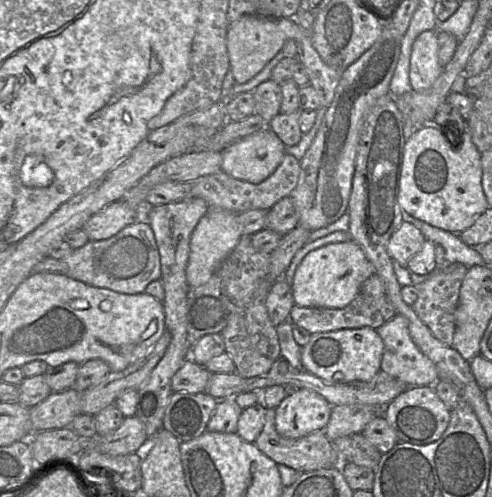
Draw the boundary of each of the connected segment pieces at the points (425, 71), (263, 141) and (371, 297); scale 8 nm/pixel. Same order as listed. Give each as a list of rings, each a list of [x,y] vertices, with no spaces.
[[[437,30],[423,31],[415,39],[410,59],[410,83],[417,92],[430,88],[441,75]]]
[[[268,127],[233,142],[221,153],[224,172],[236,179],[259,184],[281,164],[286,146]]]
[[[377,274],[366,279],[357,296],[342,309],[307,308],[294,305],[290,311],[289,321],[306,329],[310,334],[330,332],[341,329],[358,329],[370,327],[377,329],[397,313],[392,305],[383,281]]]

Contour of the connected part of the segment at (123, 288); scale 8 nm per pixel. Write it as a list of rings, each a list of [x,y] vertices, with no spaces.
[[[140,217],[108,239],[90,240],[84,246],[73,249],[63,260],[68,266],[66,275],[69,277],[94,287],[123,294],[144,293],[151,282],[162,277],[160,253],[155,235],[144,217]]]

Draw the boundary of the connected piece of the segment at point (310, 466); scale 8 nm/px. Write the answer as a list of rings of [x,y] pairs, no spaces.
[[[268,408],[265,415],[265,424],[254,444],[277,464],[288,466],[298,473],[305,473],[325,469],[337,465],[337,451],[324,431],[315,431],[299,439],[281,436],[275,427],[276,409]]]

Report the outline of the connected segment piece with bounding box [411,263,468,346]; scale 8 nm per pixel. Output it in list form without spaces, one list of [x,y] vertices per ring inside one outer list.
[[[462,263],[445,264],[434,269],[429,279],[418,284],[417,300],[411,306],[418,318],[427,326],[433,336],[447,346],[452,346],[455,332],[455,312],[458,306],[460,288],[468,271]]]

